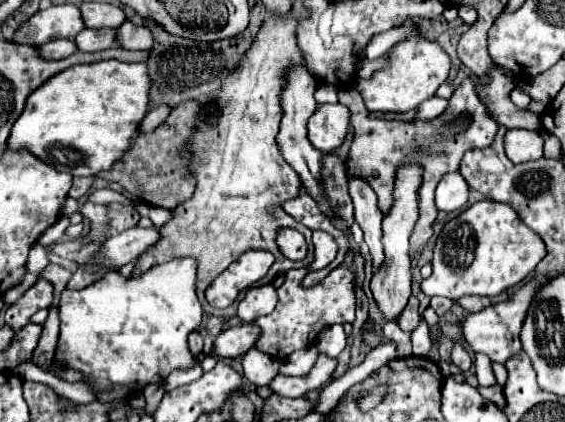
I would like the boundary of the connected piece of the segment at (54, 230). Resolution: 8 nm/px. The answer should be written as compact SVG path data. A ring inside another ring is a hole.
M63 215L61 219L59 219L59 223L55 223L55 227L49 227L45 233L43 233L43 237L39 239L39 243L47 249L47 247L51 247L53 243L57 243L61 237L63 237L63 231L69 227L71 223L69 223L69 219Z

